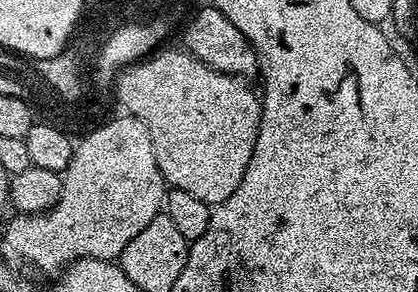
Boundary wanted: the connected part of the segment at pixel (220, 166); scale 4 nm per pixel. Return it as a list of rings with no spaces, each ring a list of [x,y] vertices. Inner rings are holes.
[[[186,50],[163,51],[156,51],[120,71],[113,92],[119,95],[123,103],[122,111],[128,116],[137,117],[149,130],[153,154],[164,181],[171,188],[185,190],[185,194],[201,198],[201,202],[212,206],[220,204],[229,198],[229,194],[233,194],[233,190],[237,190],[237,186],[241,186],[241,178],[245,178],[245,166],[249,166],[249,158],[253,158],[253,146],[259,133],[260,97],[256,89],[254,92],[247,85],[250,83],[246,79],[221,74],[205,66],[205,62]]]

